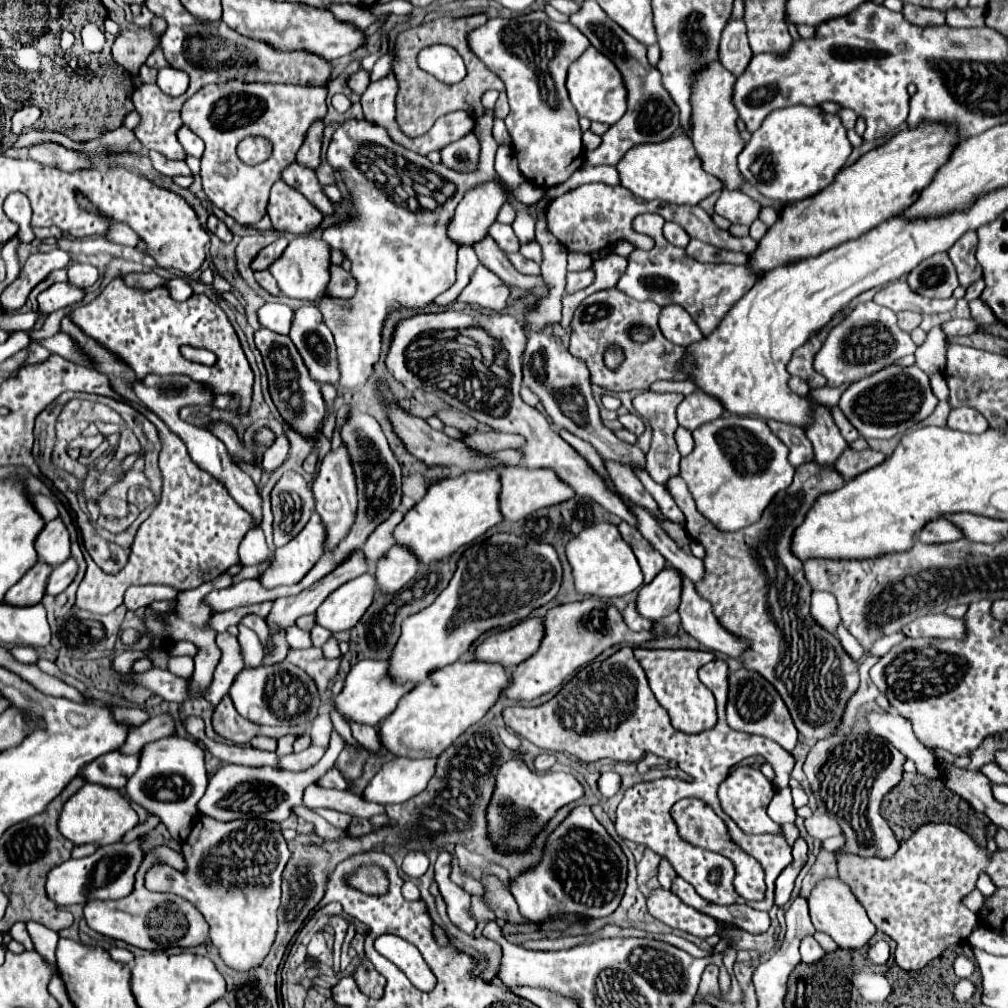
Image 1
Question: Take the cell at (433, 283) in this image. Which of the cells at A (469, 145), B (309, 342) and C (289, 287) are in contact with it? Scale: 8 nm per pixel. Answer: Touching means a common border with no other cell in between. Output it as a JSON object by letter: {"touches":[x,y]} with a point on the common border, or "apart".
{"A":{"touches":[478,157]},"B":{"touches":[334,343]},"C":{"touches":[326,242]}}

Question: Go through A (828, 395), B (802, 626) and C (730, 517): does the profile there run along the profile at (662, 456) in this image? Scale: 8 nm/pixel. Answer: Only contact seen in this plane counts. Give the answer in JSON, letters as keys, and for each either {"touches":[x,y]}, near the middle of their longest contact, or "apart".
{"A":"apart","B":{"touches":[671,477]},"C":{"touches":[679,466]}}

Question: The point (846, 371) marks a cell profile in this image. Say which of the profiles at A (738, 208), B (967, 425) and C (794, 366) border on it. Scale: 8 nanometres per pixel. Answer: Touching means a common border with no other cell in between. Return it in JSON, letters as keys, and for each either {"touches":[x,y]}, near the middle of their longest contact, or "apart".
{"A":"apart","B":"apart","C":{"touches":[821,346]}}

